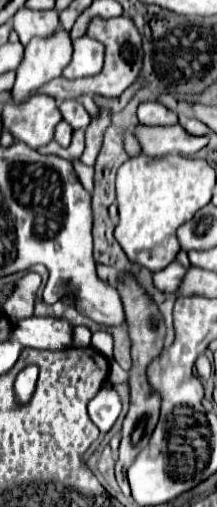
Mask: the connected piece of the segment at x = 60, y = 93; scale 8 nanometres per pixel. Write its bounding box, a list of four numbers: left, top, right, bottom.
[43,17,143,103]

